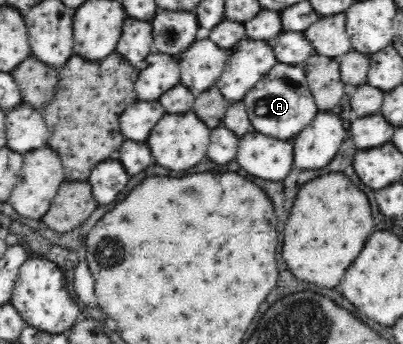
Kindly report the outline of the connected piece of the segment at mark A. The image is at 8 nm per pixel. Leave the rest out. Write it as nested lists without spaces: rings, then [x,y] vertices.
[[[276,63],[266,75],[242,97],[248,118],[255,132],[271,137],[292,139],[307,127],[318,114],[318,107],[308,86],[305,70],[295,65]]]

